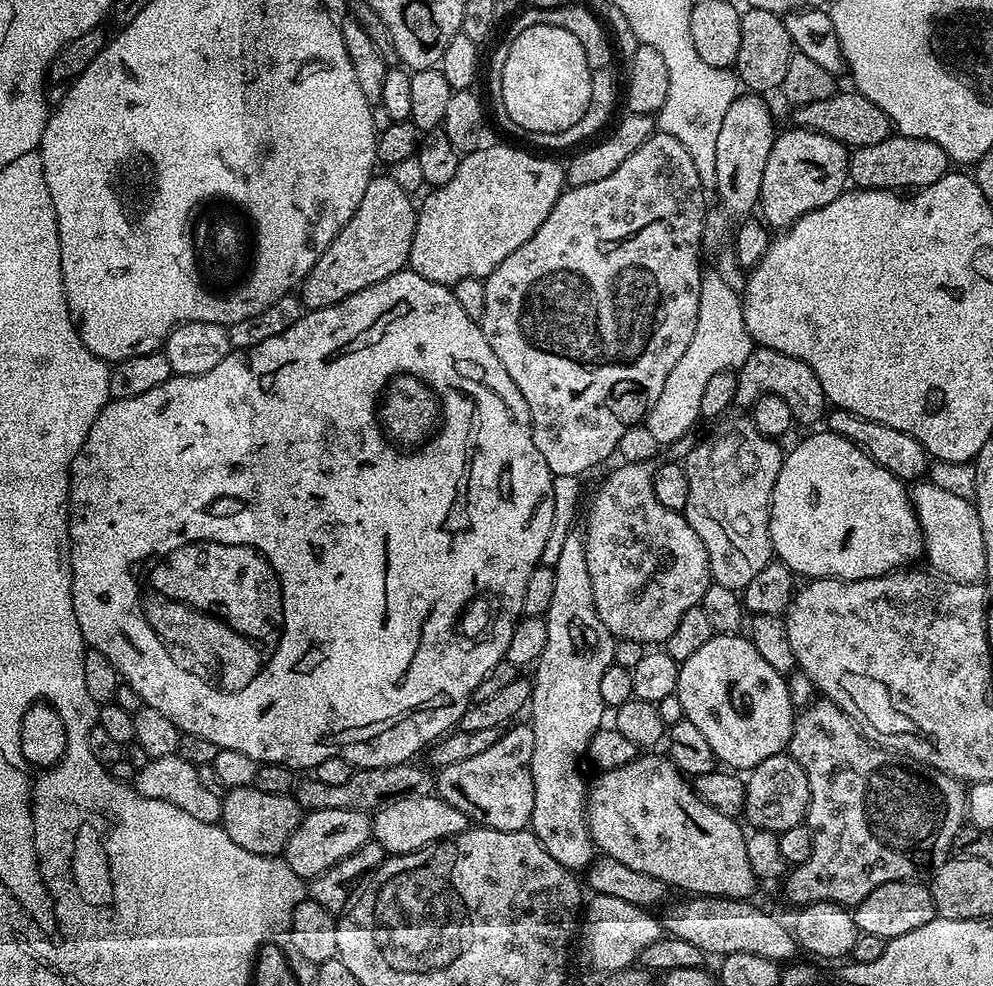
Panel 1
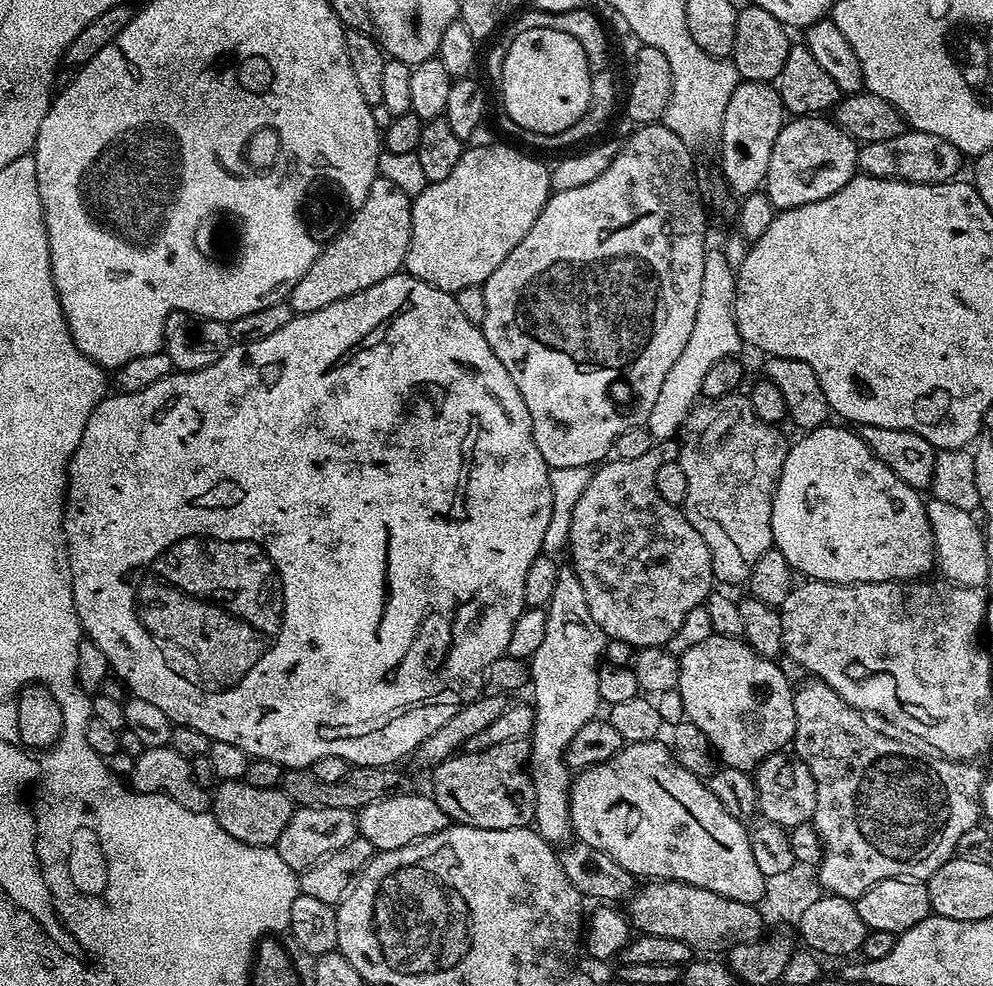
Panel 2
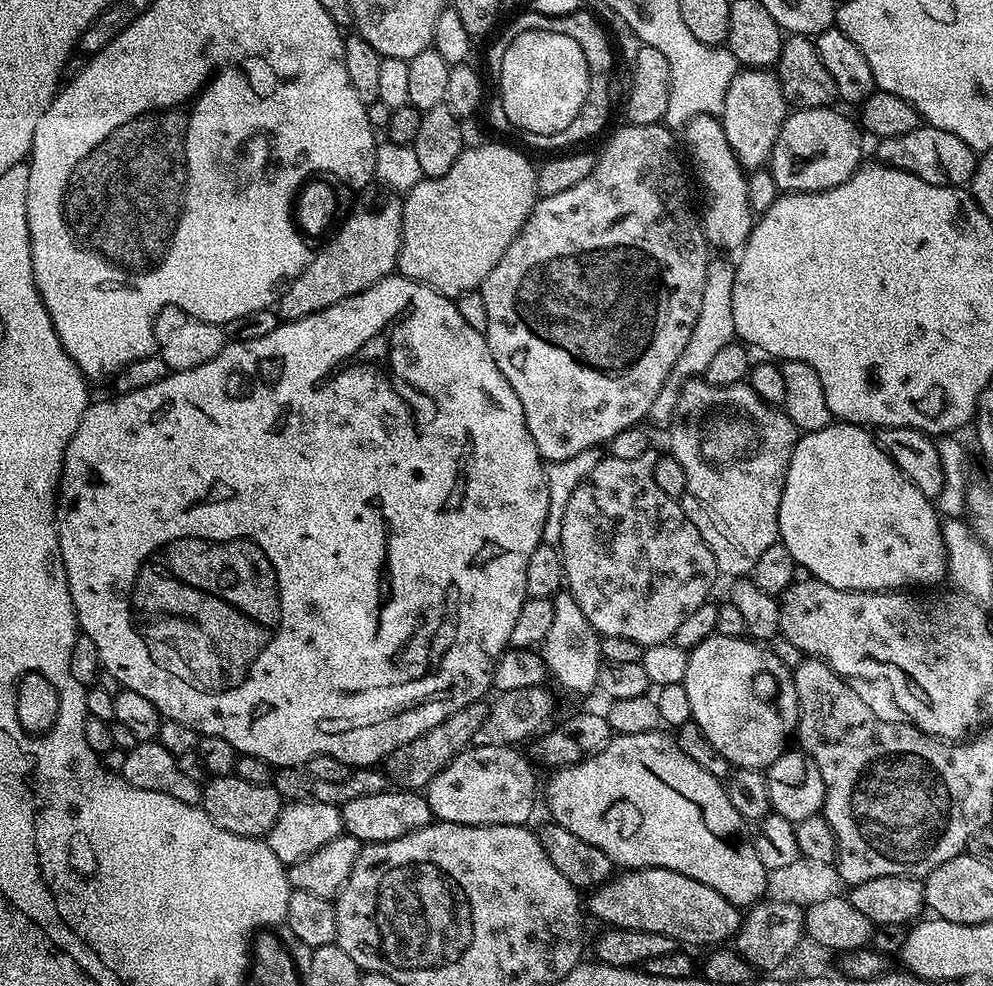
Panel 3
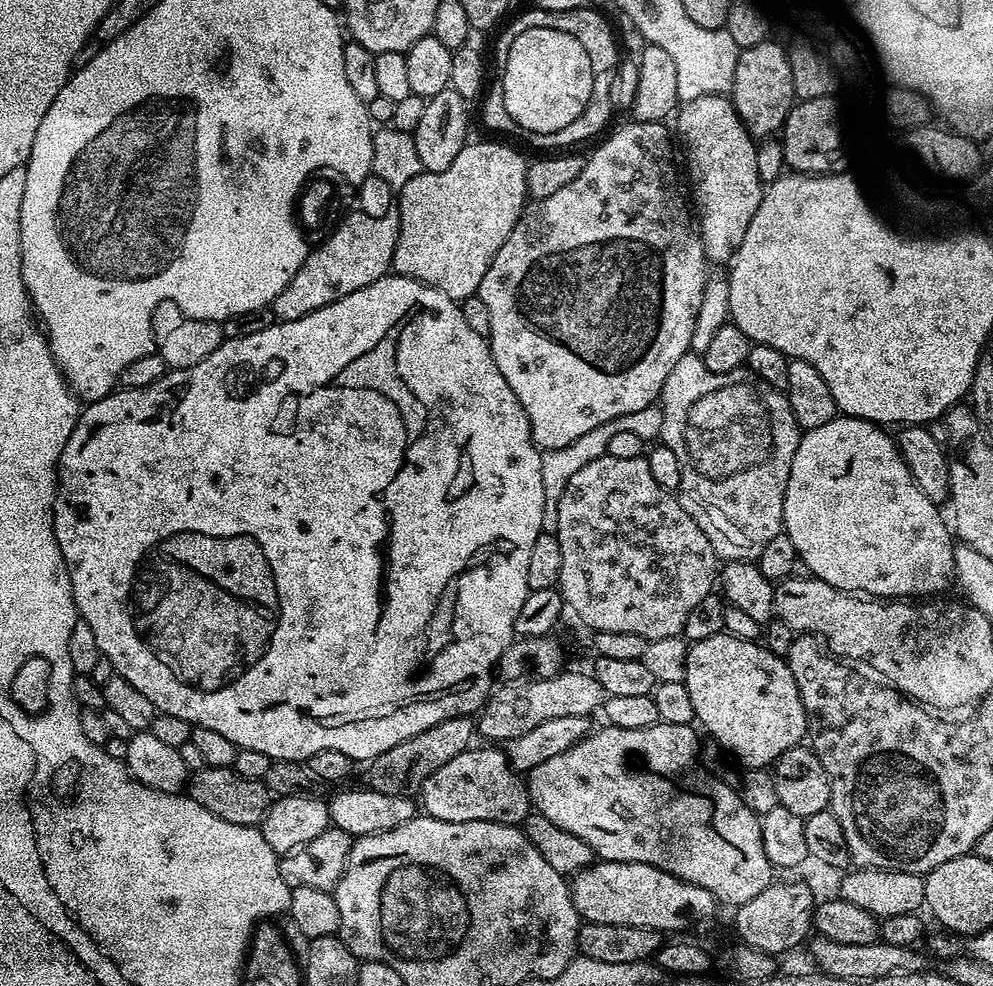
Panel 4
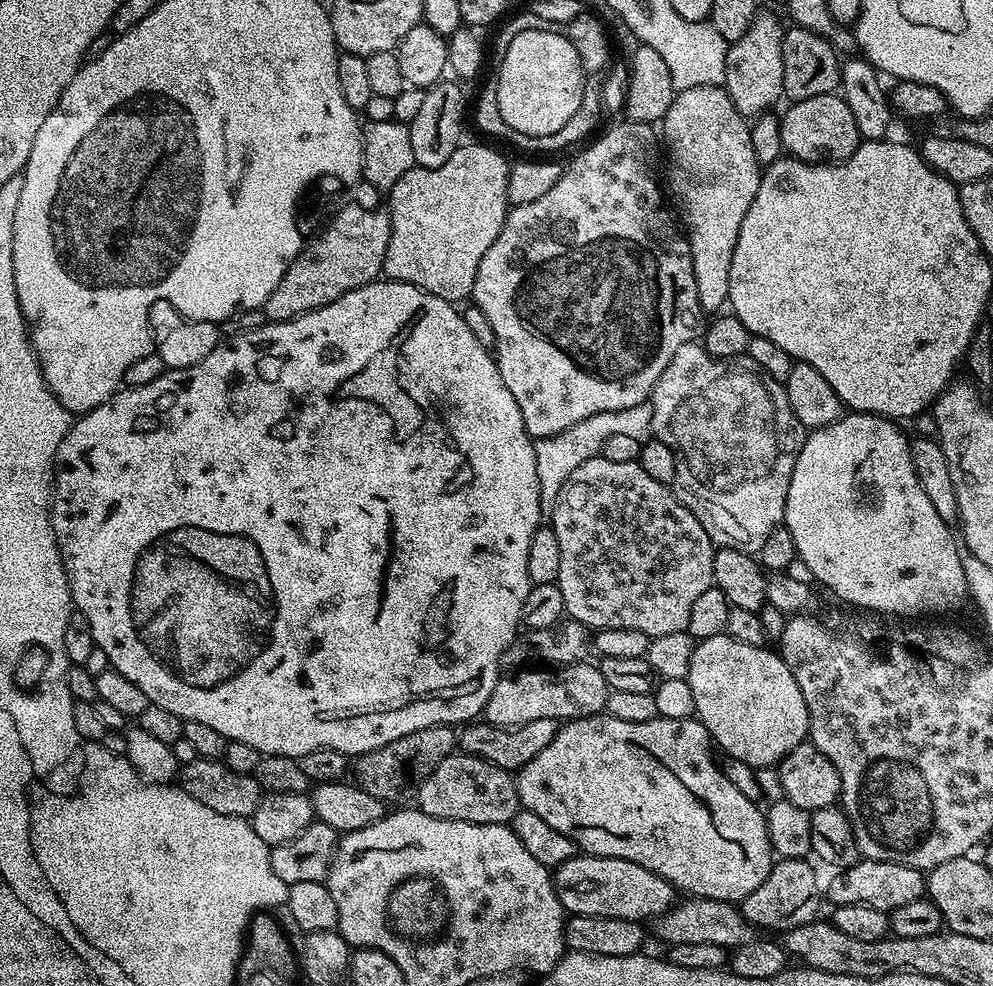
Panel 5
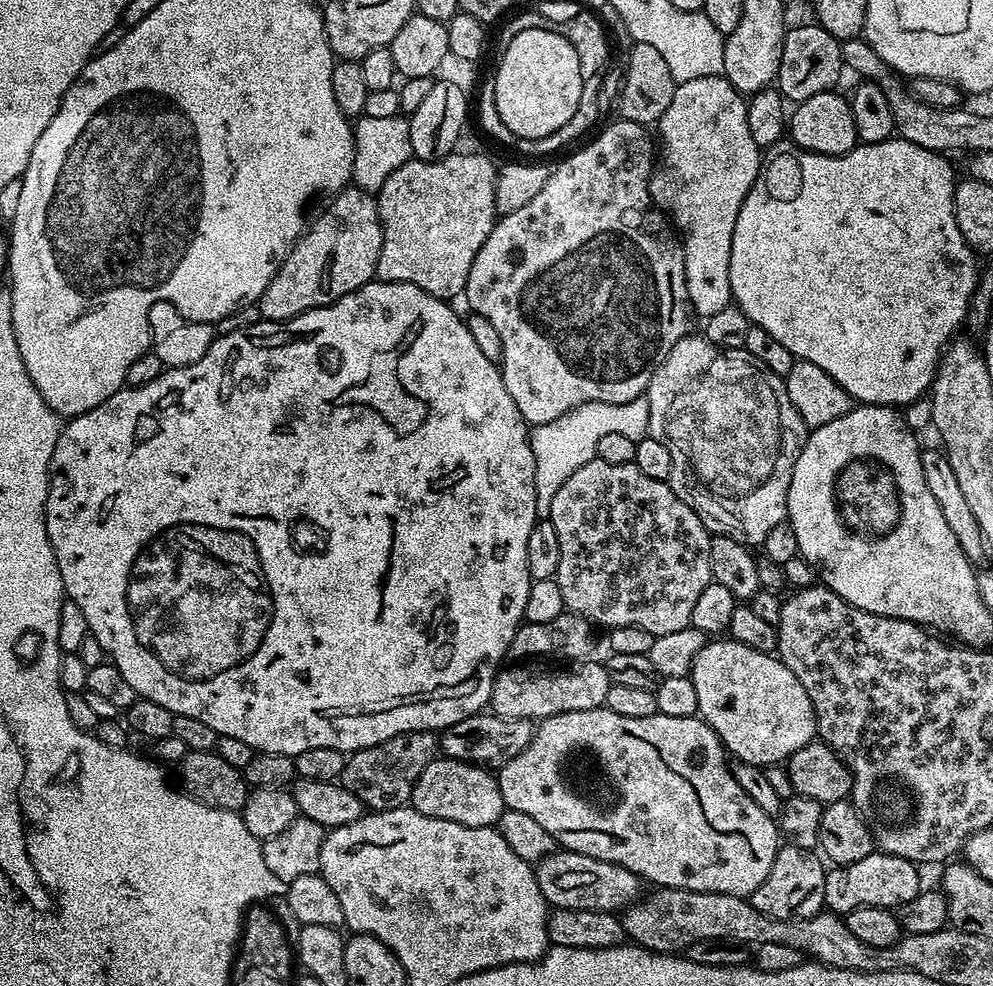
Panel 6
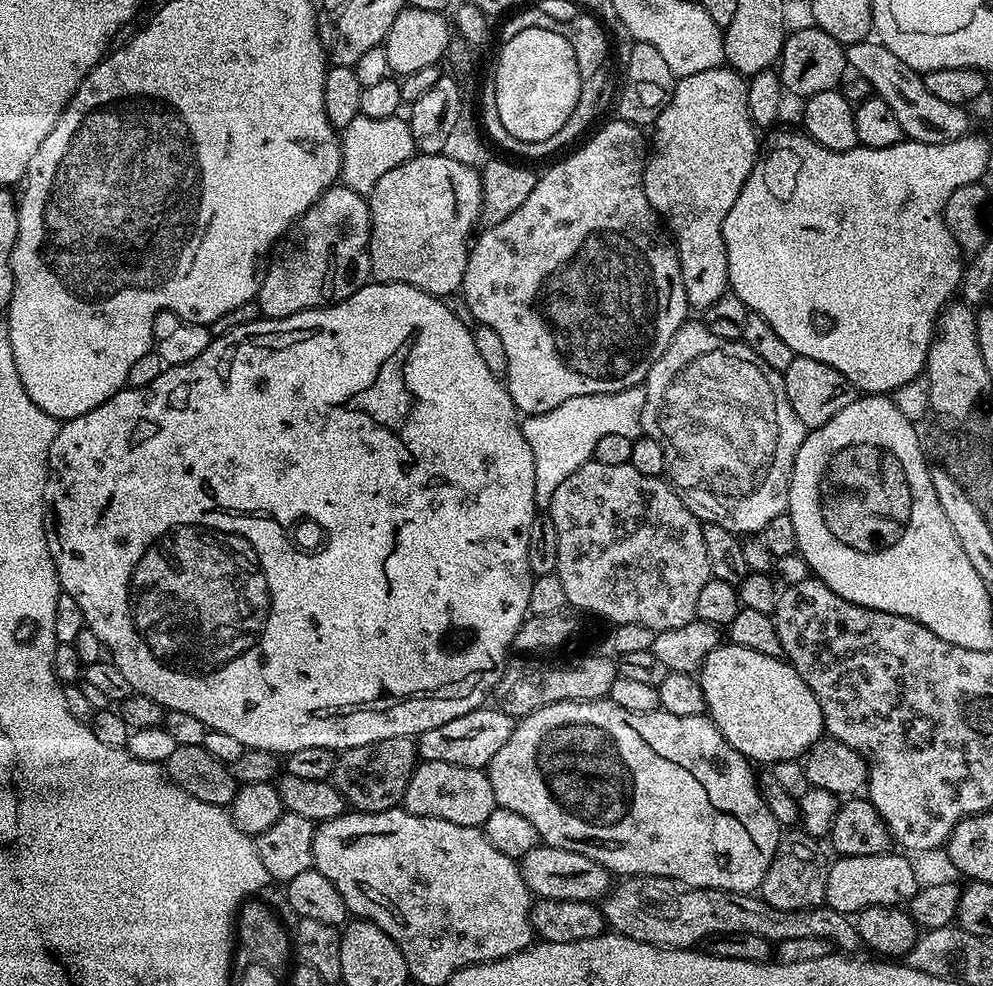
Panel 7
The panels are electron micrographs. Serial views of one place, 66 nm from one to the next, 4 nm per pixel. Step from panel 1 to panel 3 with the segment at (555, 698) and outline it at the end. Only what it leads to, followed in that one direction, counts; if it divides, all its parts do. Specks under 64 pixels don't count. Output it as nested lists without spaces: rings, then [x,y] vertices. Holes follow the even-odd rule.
[[[561,590],[554,597],[554,623],[542,645],[544,665],[548,667],[549,677],[557,680],[568,692],[588,692],[596,688],[598,670],[602,663],[599,632],[590,626],[586,614],[567,590]]]

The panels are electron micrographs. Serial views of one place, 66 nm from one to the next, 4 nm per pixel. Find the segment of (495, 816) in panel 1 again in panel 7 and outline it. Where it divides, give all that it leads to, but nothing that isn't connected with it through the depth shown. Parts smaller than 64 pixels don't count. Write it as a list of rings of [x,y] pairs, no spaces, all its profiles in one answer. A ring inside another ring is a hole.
[[[426,760],[417,763],[412,769],[412,777],[406,786],[402,807],[404,811],[422,818],[438,818],[454,822],[454,826],[480,828],[498,805],[487,771],[454,766],[450,762]]]

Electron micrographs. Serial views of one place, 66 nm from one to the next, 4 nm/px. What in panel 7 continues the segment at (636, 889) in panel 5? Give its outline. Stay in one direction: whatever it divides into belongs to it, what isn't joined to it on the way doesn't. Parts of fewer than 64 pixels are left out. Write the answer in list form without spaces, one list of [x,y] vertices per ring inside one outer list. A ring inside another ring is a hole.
[[[539,843],[530,854],[519,860],[520,873],[533,897],[542,900],[561,900],[562,902],[600,902],[608,895],[614,884],[613,873],[607,872],[598,862],[586,858],[582,854],[574,854],[574,850],[562,850],[546,843]]]

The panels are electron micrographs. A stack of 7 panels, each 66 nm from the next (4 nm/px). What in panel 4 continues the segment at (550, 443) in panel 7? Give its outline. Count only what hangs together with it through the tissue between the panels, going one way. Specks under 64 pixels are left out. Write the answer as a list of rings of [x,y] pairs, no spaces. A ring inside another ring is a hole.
[[[654,403],[634,414],[626,414],[622,418],[611,420],[586,434],[582,434],[582,438],[570,442],[570,446],[545,451],[542,455],[542,486],[546,494],[546,502],[544,503],[545,529],[555,529],[558,502],[562,498],[562,490],[566,490],[566,482],[570,482],[570,478],[574,478],[574,474],[578,474],[578,470],[582,470],[582,466],[594,462],[594,458],[602,458],[606,455],[610,446],[610,438],[614,438],[614,434],[618,434],[622,430],[630,430],[630,434],[638,434],[638,438],[642,438],[646,442],[655,441],[662,430],[662,416],[661,405]]]

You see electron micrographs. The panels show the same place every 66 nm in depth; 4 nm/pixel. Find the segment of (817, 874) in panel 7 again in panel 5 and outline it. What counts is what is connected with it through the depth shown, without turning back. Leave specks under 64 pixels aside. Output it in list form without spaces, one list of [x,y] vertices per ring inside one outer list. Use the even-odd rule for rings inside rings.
[[[783,858],[777,859],[772,865],[770,874],[766,878],[766,882],[762,882],[762,886],[758,886],[758,890],[754,890],[754,894],[750,894],[744,900],[739,901],[738,907],[740,913],[748,919],[748,923],[755,926],[757,929],[763,930],[765,933],[783,934],[789,932],[796,926],[808,924],[811,920],[817,919],[820,908],[820,900],[816,897],[816,872],[808,865],[807,859],[803,860],[786,860]]]

